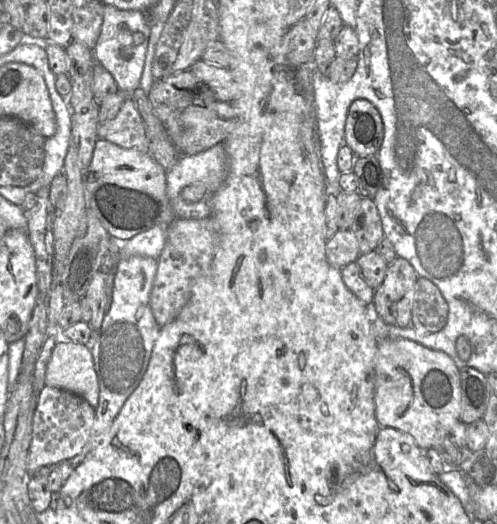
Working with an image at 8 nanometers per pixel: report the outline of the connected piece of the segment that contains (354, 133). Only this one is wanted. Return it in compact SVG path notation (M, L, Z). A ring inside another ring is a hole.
M354 100L345 124L345 145L356 157L378 155L385 136L383 118L377 107L369 100Z

